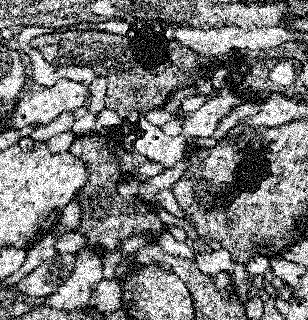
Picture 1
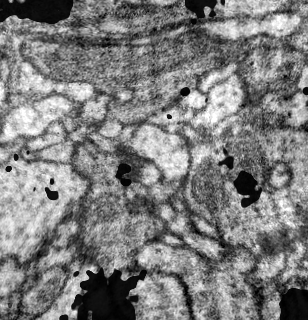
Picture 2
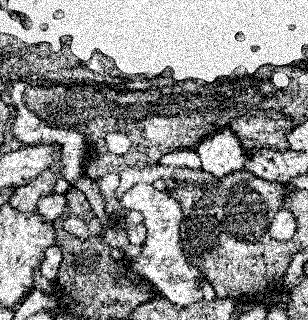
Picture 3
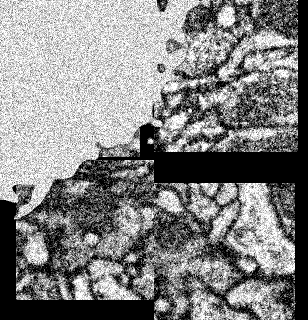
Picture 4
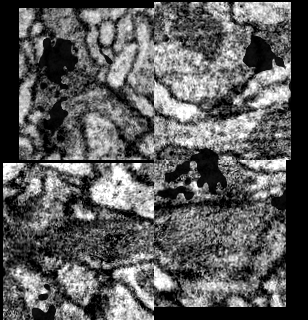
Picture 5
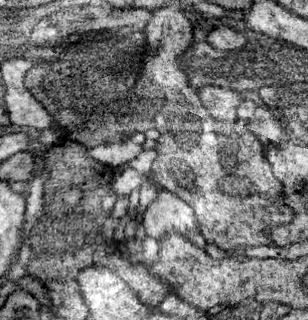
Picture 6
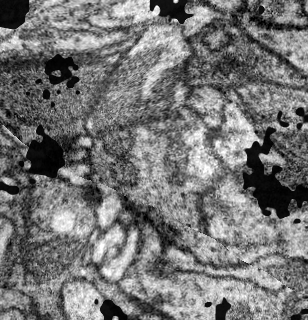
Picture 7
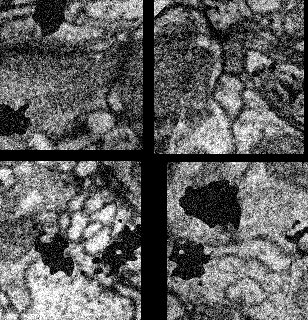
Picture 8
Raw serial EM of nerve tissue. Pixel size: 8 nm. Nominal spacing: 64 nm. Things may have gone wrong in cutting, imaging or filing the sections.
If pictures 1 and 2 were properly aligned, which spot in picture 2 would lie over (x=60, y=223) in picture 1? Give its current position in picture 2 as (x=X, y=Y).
(x=73, y=225)

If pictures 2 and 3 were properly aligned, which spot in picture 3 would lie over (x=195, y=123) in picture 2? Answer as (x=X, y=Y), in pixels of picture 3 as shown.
(x=189, y=179)

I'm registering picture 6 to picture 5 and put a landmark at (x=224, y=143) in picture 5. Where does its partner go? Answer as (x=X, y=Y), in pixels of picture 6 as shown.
(x=278, y=286)

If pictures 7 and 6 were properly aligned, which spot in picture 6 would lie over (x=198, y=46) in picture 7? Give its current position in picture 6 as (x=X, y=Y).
(x=205, y=44)

